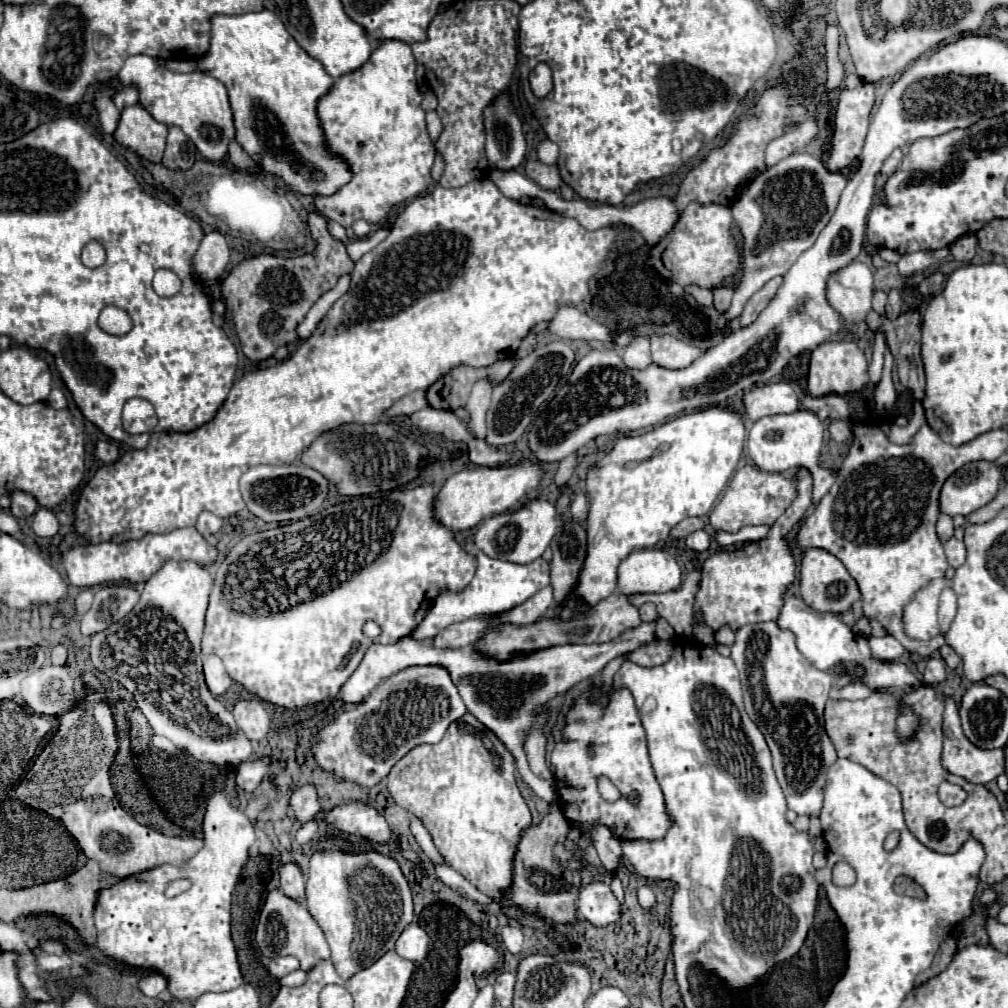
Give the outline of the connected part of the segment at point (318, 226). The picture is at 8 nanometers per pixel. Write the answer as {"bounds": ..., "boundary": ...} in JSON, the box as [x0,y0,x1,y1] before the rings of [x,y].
{"bounds":[220,211,354,361],"boundary":[[[308,211],[308,229],[316,241],[312,253],[300,257],[256,255],[240,261],[226,279],[220,281],[222,299],[234,313],[236,333],[244,355],[250,361],[272,357],[276,347],[298,341],[296,325],[306,317],[316,299],[338,283],[338,277],[352,273],[354,261],[348,257],[342,241],[330,237],[326,219],[318,211]]]}

